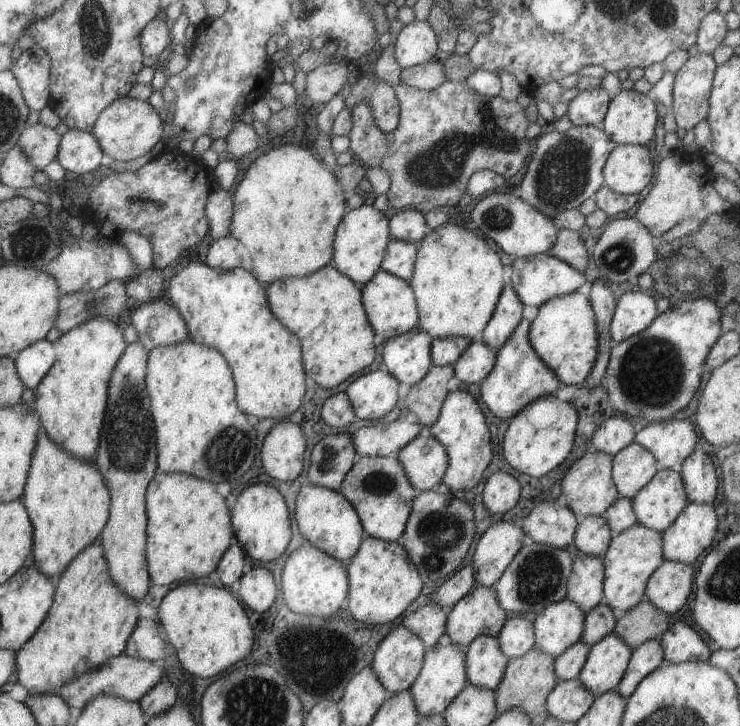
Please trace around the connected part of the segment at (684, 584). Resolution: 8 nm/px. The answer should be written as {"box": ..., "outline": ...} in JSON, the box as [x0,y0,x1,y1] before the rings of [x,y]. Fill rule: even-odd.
{"box":[644,559,691,615],"outline":[[[664,559],[647,579],[644,596],[659,610],[673,615],[687,602],[691,582],[691,564]]]}

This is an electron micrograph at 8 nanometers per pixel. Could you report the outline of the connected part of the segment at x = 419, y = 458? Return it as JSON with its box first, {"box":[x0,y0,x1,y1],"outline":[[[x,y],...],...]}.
{"box":[398,433,447,491],"outline":[[[421,433],[398,452],[407,480],[415,490],[426,491],[441,482],[447,466],[447,455],[443,445],[433,435]]]}

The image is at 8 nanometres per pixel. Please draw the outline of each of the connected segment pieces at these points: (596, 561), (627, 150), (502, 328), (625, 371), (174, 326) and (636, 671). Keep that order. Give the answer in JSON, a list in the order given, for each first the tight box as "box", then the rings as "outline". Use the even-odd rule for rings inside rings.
[{"box":[566,553,604,613],"outline":[[[579,553],[572,561],[572,569],[567,579],[566,598],[577,604],[584,613],[603,602],[604,564],[602,559],[585,553]]]},{"box":[602,145,654,194],"outline":[[[615,145],[602,168],[603,185],[619,194],[635,194],[654,175],[646,145]]]},{"box":[482,279,528,351],"outline":[[[506,279],[493,314],[483,327],[482,341],[497,351],[526,313],[528,310],[515,294],[511,282]]]},{"box":[587,278,722,423],"outline":[[[601,278],[591,282],[589,290],[589,302],[596,320],[598,332],[598,353],[594,365],[588,375],[587,386],[594,387],[606,383],[608,397],[619,415],[631,420],[645,418],[649,423],[664,421],[674,418],[673,414],[689,404],[693,394],[699,390],[701,377],[704,373],[704,362],[706,354],[709,354],[711,347],[722,333],[720,329],[720,308],[713,302],[713,299],[698,298],[693,300],[679,301],[669,306],[665,312],[656,316],[641,332],[632,334],[629,338],[618,342],[617,346],[609,348],[610,322],[616,306],[615,296],[611,293],[610,286]]]},{"box":[129,298,189,352],"outline":[[[160,298],[140,304],[130,315],[129,322],[147,352],[155,347],[174,345],[189,338],[180,312]]]},{"box":[615,639,665,699],"outline":[[[657,639],[642,642],[632,650],[628,665],[616,684],[615,690],[626,699],[635,690],[638,682],[665,662],[661,643]]]}]

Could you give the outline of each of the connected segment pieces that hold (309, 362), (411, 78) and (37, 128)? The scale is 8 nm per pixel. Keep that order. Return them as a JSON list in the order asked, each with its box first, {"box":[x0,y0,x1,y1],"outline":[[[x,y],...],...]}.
[{"box":[266,262,375,388],"outline":[[[331,262],[319,267],[311,274],[302,277],[280,278],[270,282],[269,287],[266,289],[266,297],[273,316],[277,318],[277,320],[280,320],[287,327],[287,330],[289,330],[290,333],[293,333],[299,339],[304,373],[307,374],[307,376],[310,376],[313,379],[314,384],[317,384],[317,386],[321,386],[321,388],[333,388],[340,382],[343,382],[343,380],[345,380],[345,378],[348,376],[357,374],[359,370],[365,368],[365,366],[369,366],[369,364],[373,362],[373,356],[375,356],[373,335],[375,332],[371,328],[369,321],[365,316],[363,303],[361,302],[360,286],[355,284],[355,282],[353,282],[351,279],[347,278],[347,276],[345,276],[342,272],[339,272]]]},{"box":[400,55,445,91],"outline":[[[441,55],[406,69],[400,69],[400,81],[407,86],[412,86],[426,91],[433,90],[445,81]]]},{"box":[16,123,60,171],"outline":[[[35,123],[21,131],[16,144],[27,157],[28,163],[41,171],[56,158],[60,135],[52,128]]]}]

